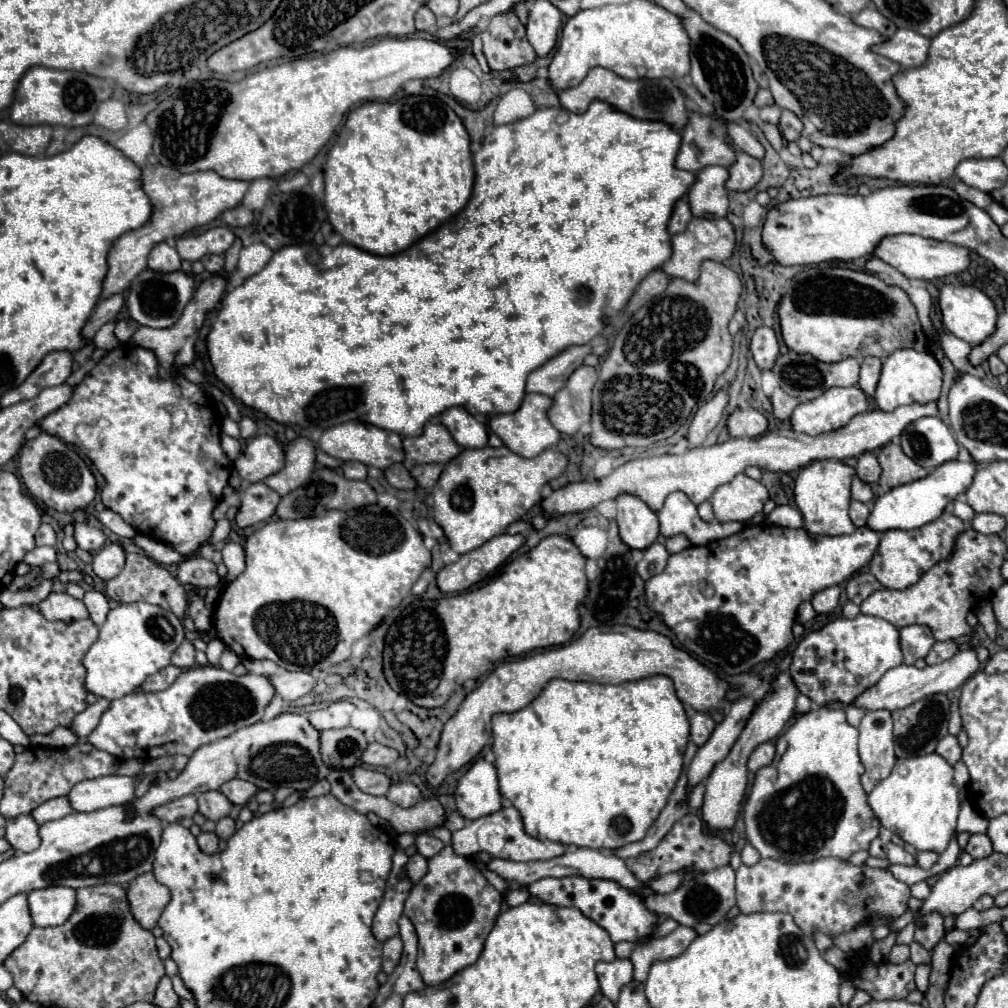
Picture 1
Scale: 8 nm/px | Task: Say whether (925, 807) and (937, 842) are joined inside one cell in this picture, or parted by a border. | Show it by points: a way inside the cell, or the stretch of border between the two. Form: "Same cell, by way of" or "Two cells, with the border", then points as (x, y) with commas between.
Same cell, by way of (928, 839)

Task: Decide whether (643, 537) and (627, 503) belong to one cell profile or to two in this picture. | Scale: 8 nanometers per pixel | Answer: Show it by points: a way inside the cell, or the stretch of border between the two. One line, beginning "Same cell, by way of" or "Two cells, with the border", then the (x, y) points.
Same cell, by way of (644, 521)

